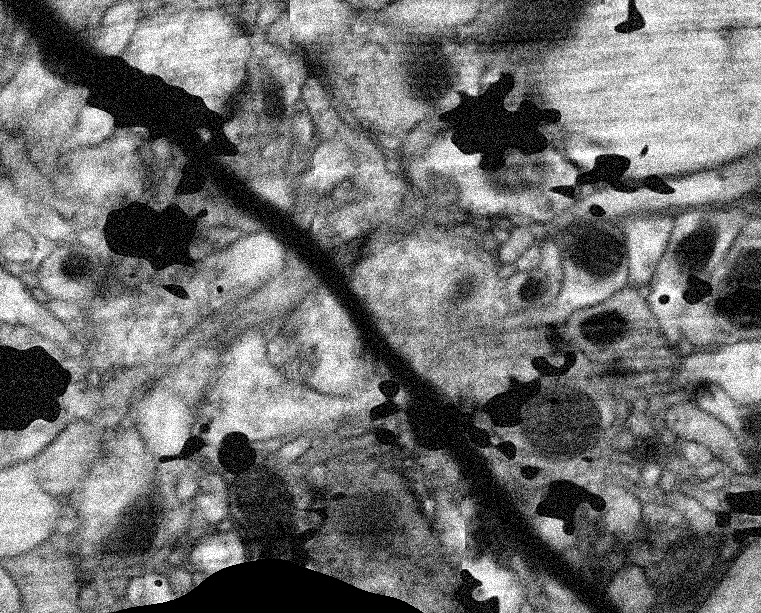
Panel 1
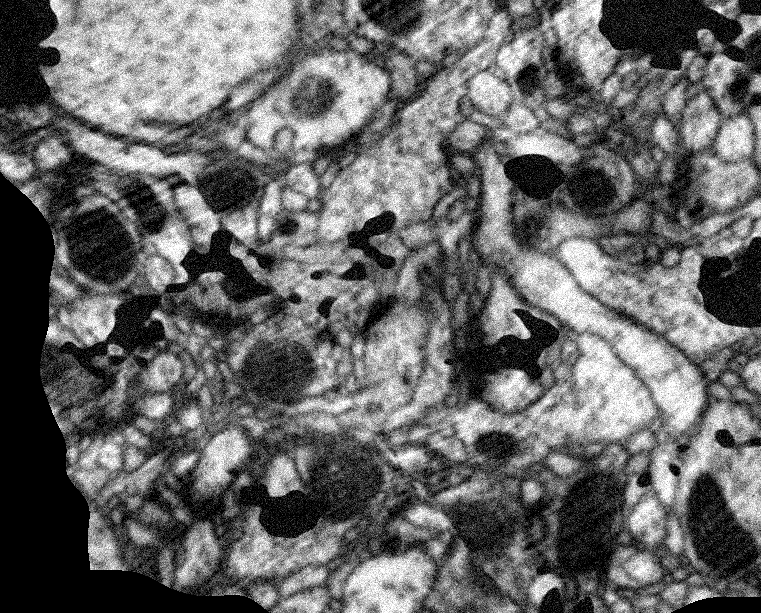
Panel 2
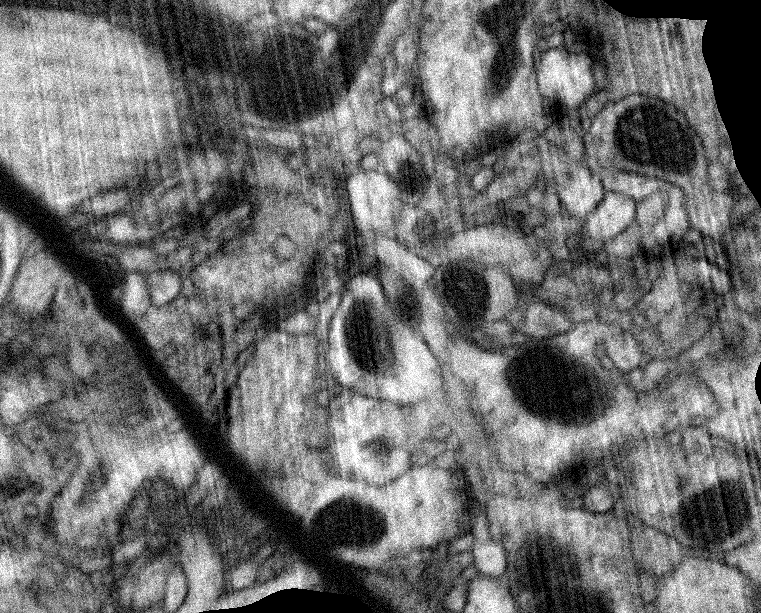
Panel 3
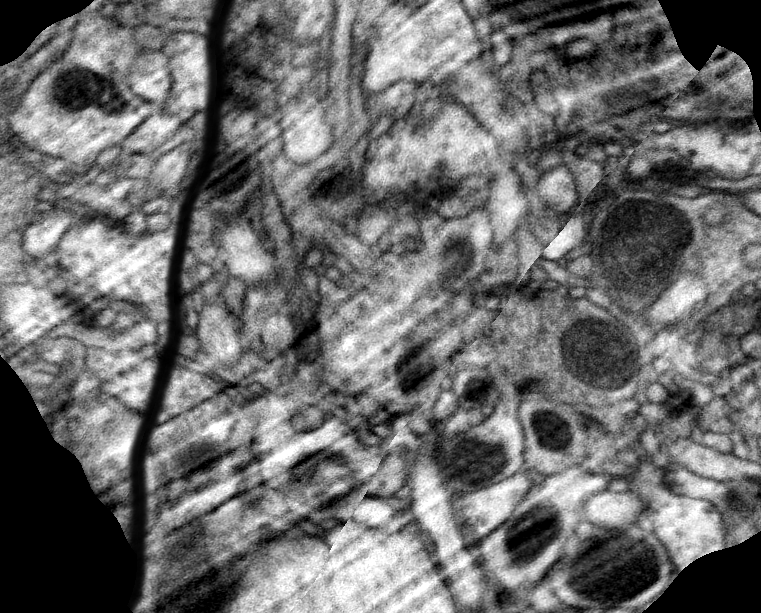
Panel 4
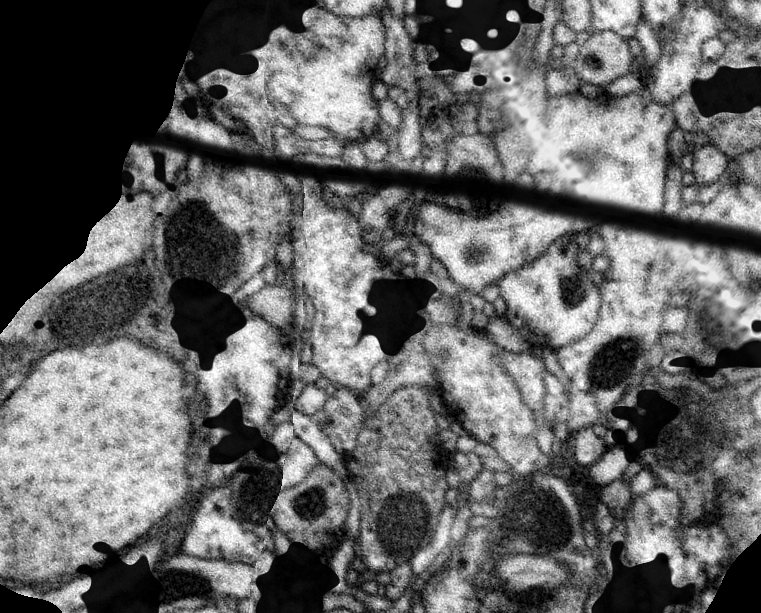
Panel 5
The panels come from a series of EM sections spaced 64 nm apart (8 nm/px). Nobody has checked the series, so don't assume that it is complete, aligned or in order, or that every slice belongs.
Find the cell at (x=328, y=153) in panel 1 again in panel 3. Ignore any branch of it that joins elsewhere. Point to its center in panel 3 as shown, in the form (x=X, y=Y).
(x=373, y=200)

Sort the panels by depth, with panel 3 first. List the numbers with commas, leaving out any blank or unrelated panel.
3, 5, 2, 1, 4

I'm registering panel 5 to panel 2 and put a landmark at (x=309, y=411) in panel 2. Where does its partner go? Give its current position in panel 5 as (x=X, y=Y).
(x=457, y=520)

